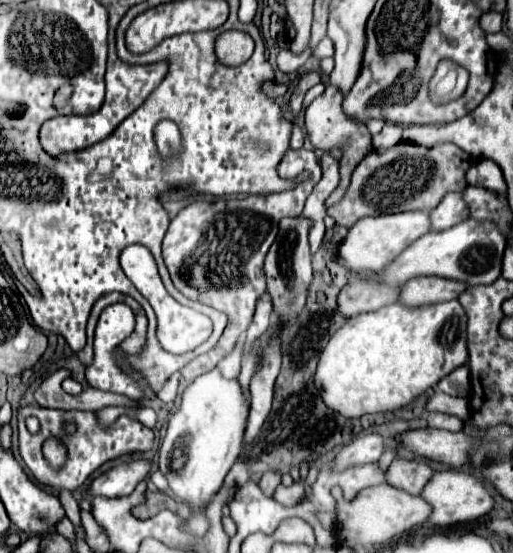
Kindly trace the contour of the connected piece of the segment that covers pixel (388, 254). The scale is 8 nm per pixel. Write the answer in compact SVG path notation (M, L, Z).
M399 212L399 214L383 214L373 218L361 218L349 230L347 238L339 246L339 262L347 266L351 272L359 270L383 270L389 266L405 248L409 248L417 238L431 230L429 212Z

